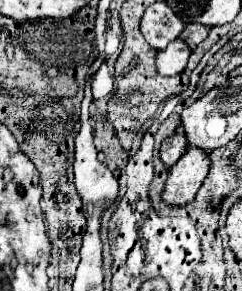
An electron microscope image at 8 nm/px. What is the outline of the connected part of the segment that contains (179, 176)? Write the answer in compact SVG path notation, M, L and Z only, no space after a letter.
M189 147L189 151L169 169L169 179L165 183L163 199L169 205L187 205L195 199L199 187L209 173L211 161L209 153Z

